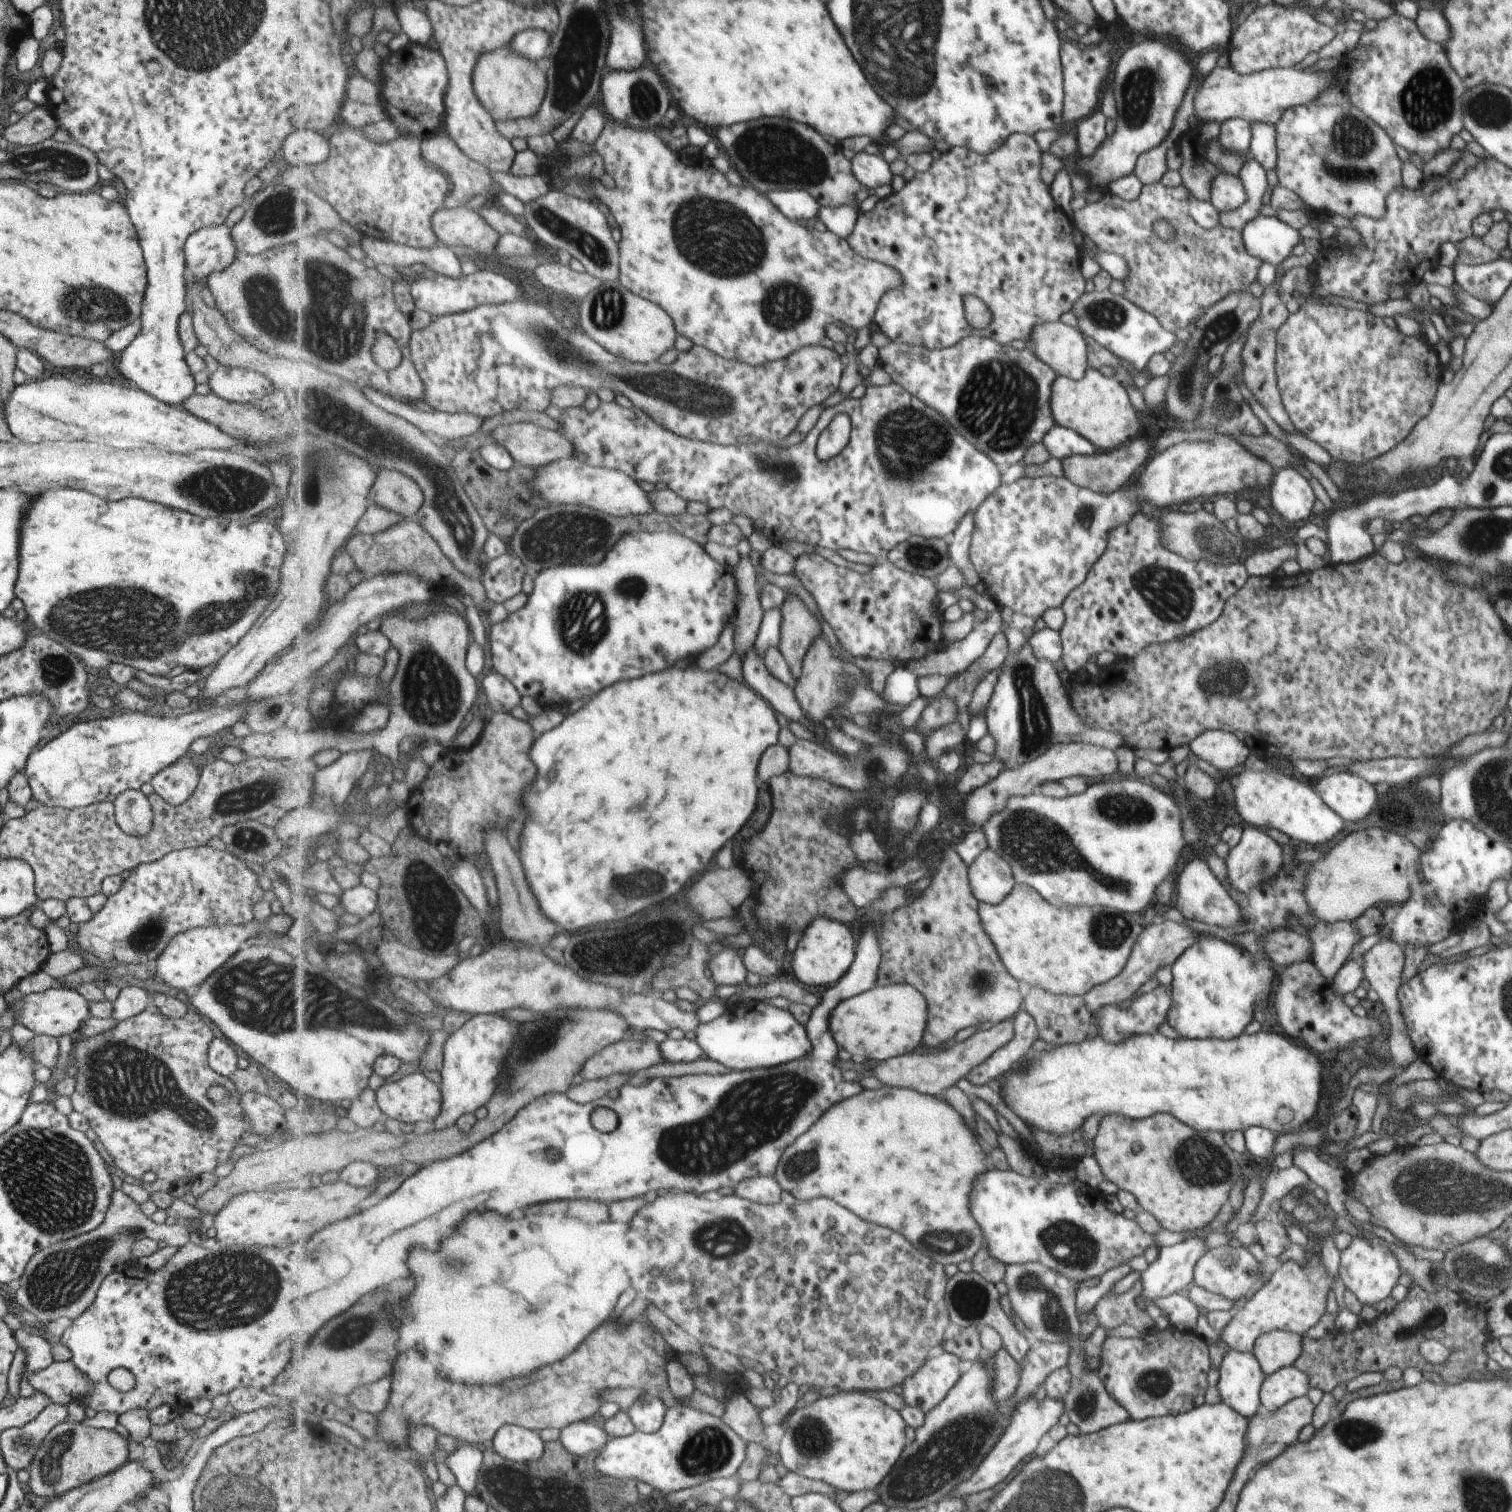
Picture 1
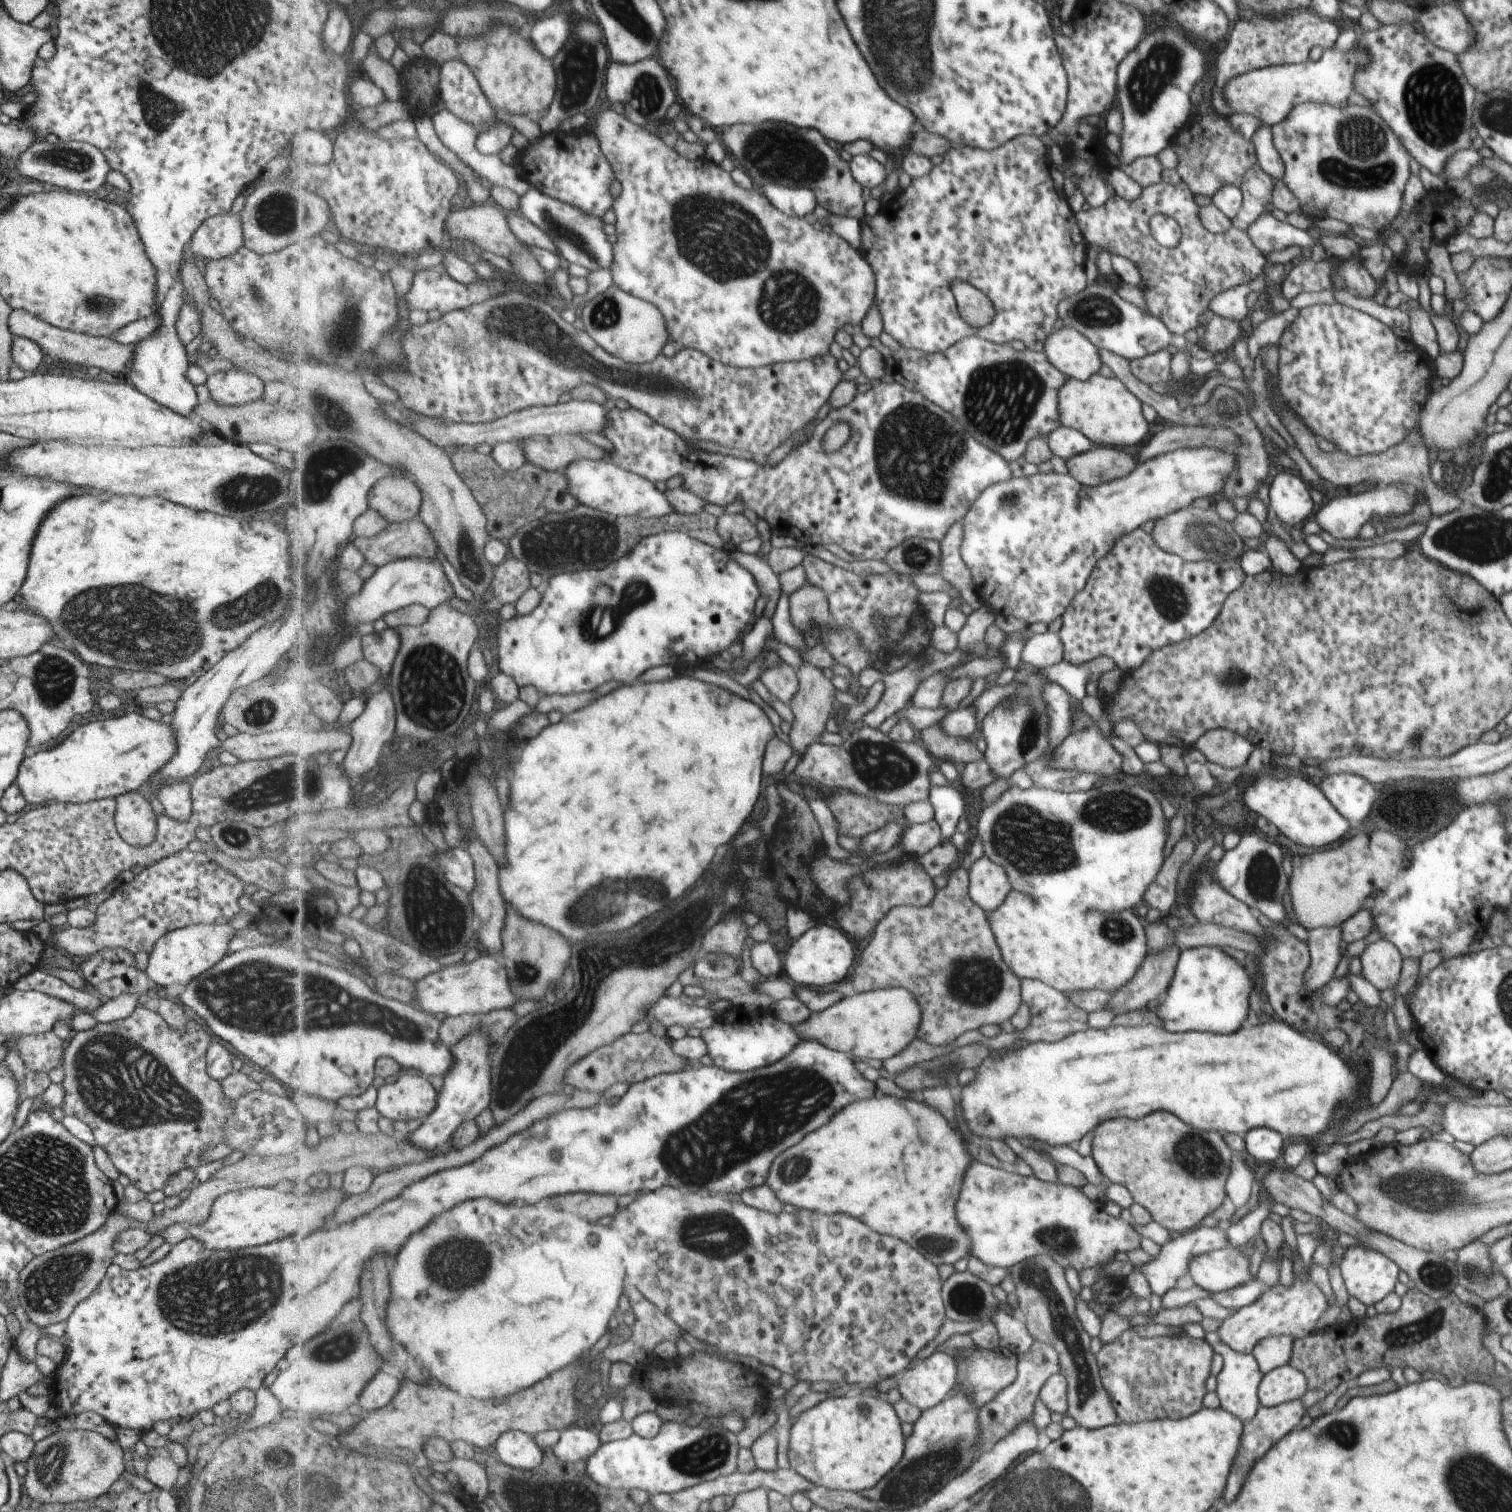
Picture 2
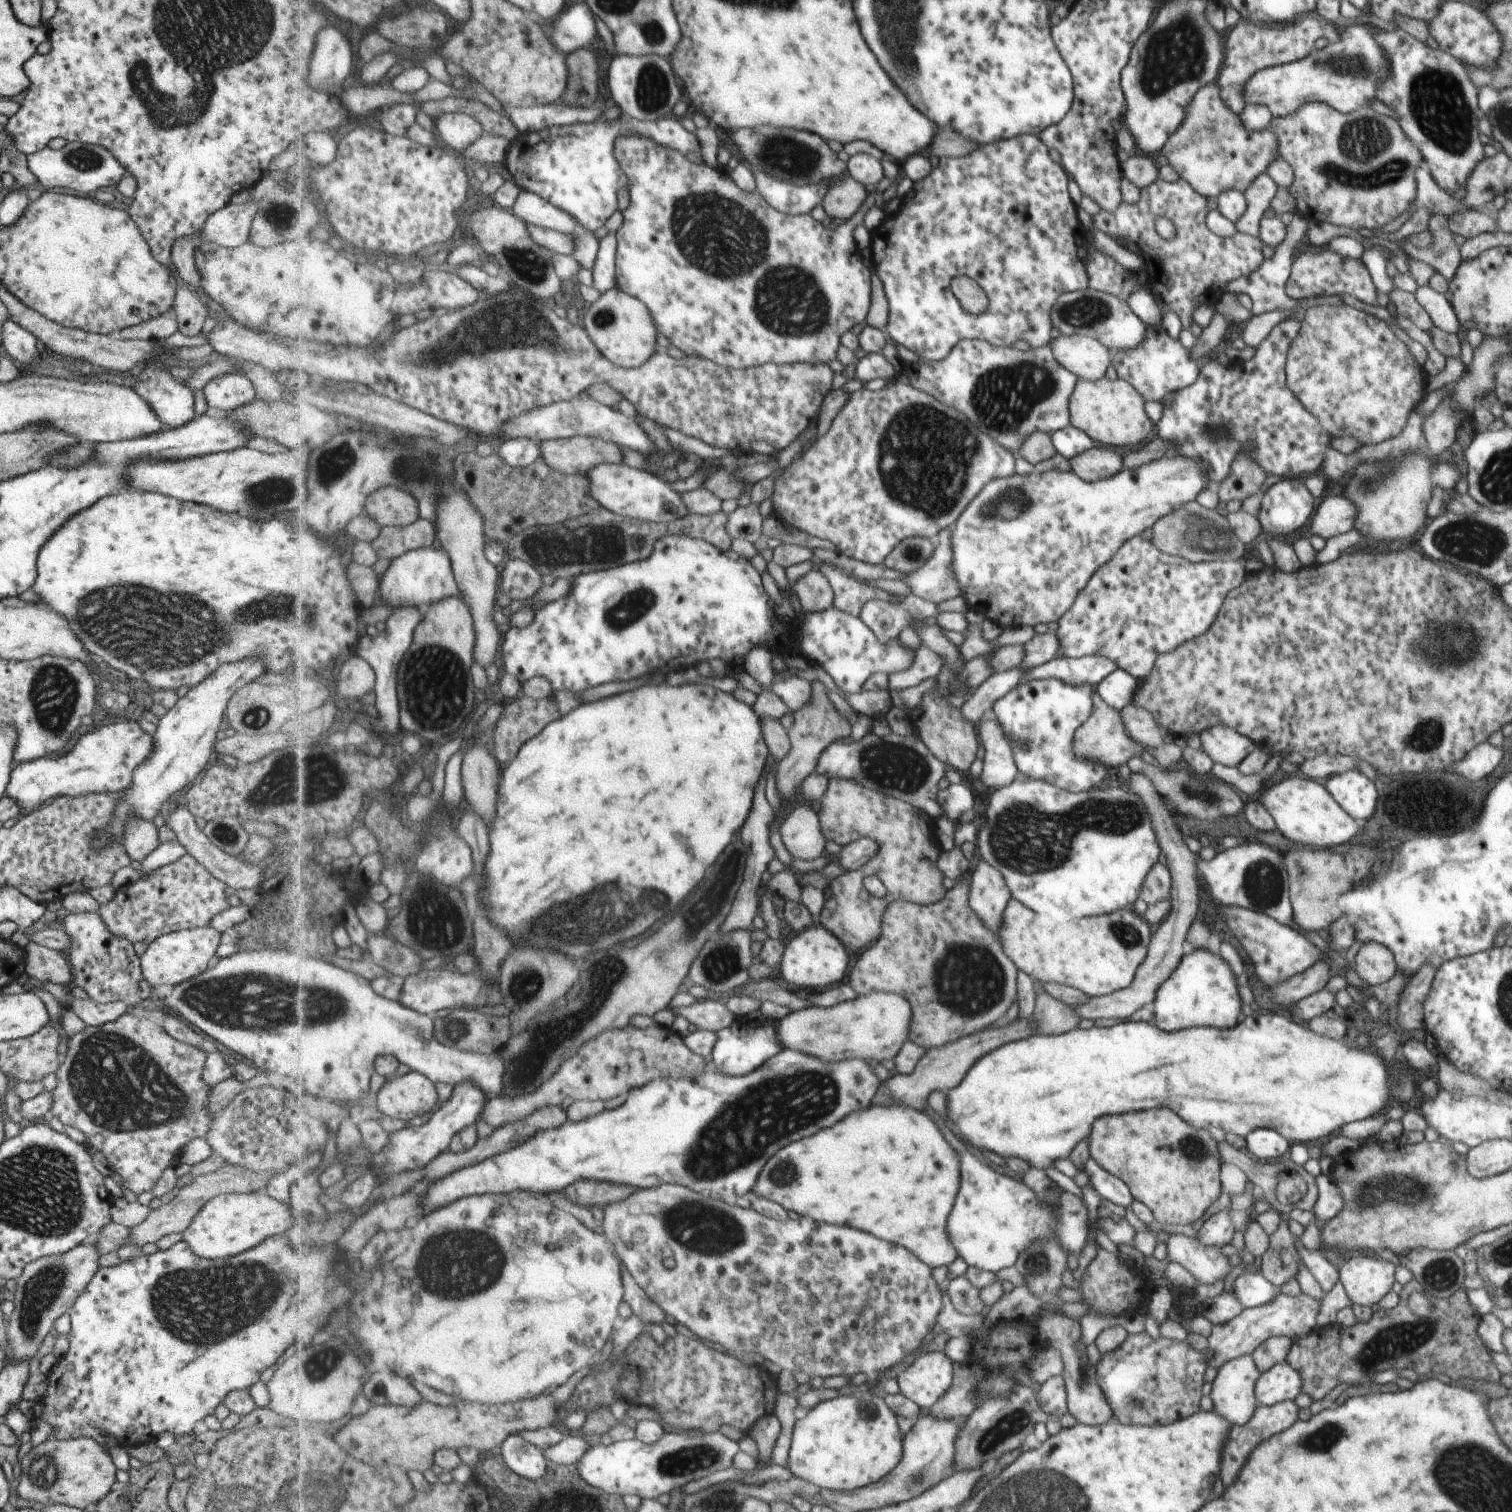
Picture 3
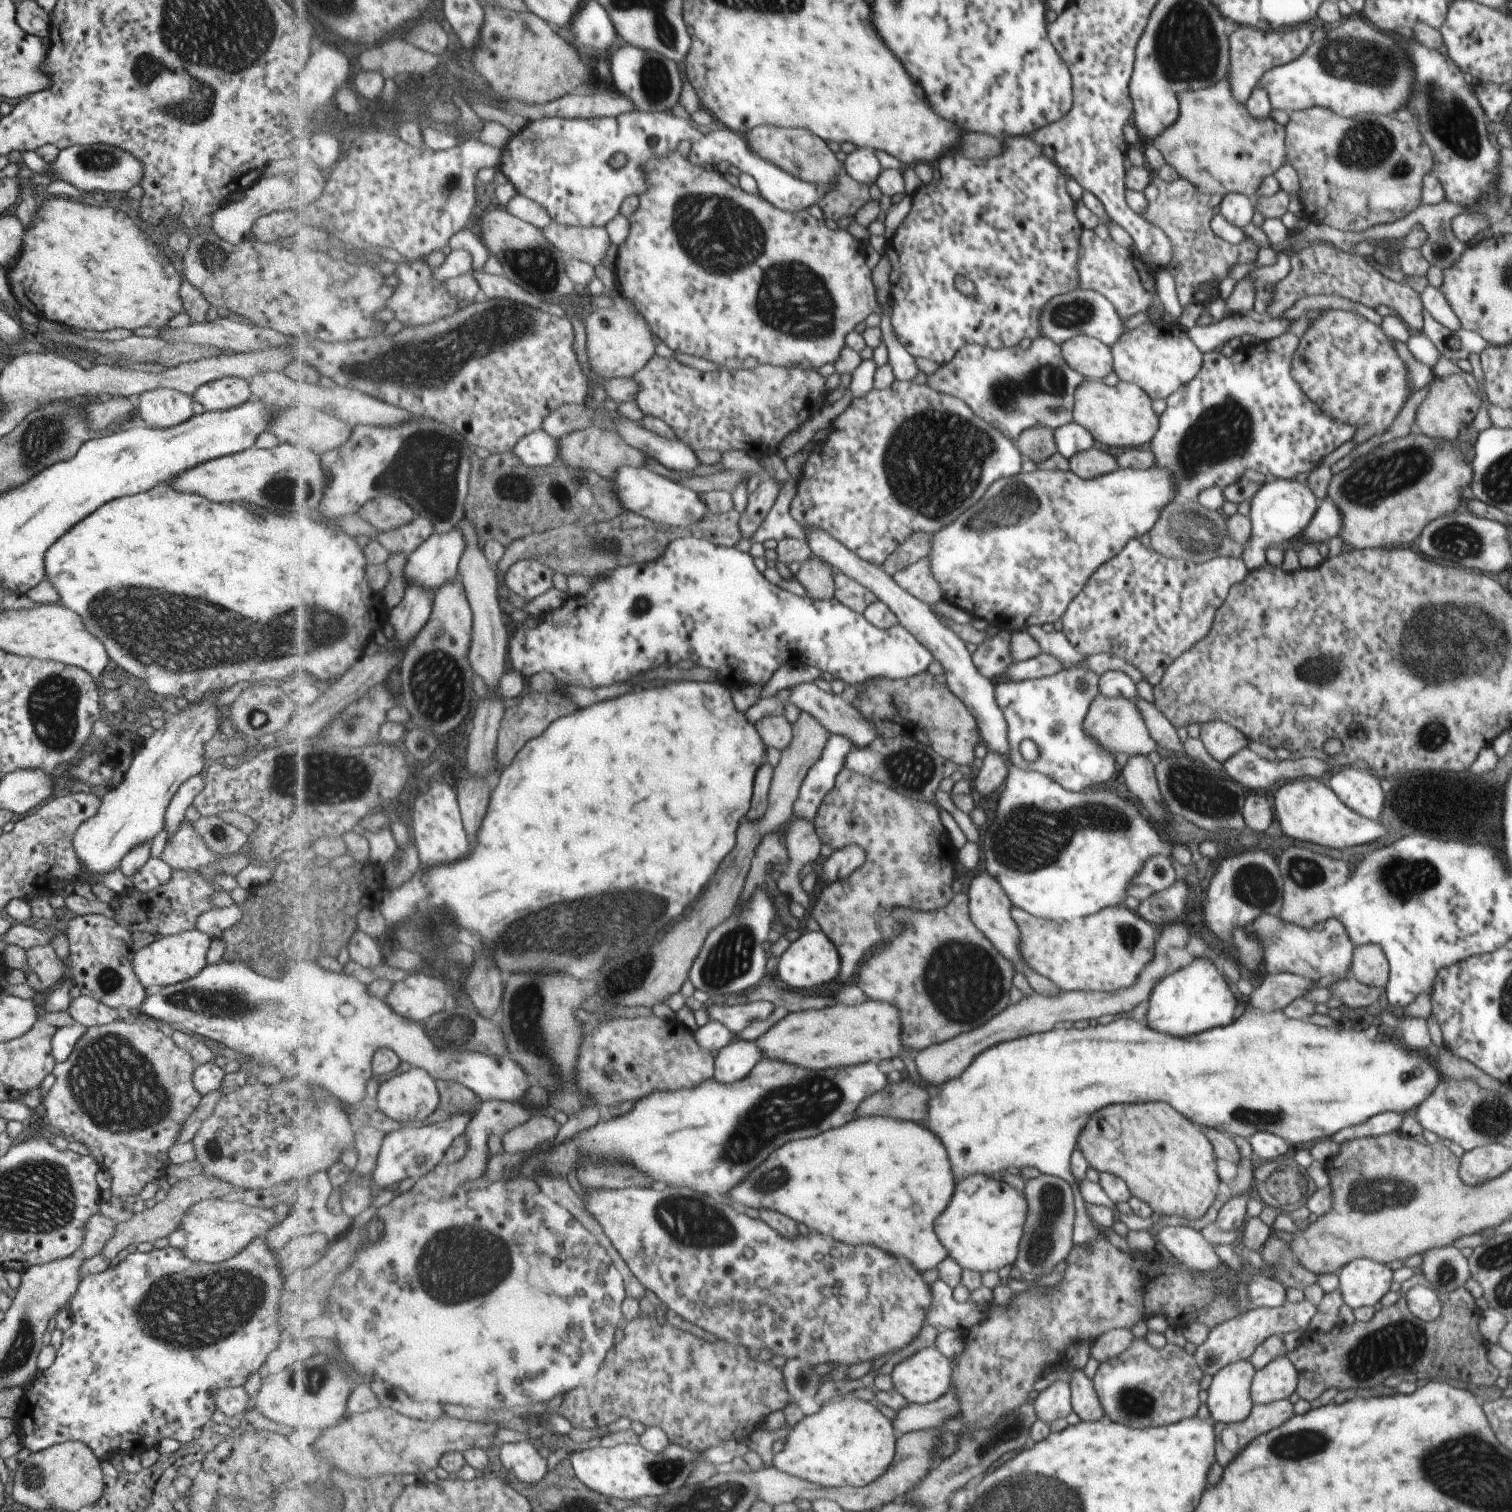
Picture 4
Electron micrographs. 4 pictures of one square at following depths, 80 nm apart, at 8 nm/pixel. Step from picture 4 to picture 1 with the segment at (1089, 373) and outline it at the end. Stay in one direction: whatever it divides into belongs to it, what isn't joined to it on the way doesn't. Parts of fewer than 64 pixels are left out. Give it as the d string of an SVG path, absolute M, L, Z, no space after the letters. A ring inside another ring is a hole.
M1060 321L1040 322L1026 346L1058 376L1079 380L1086 368L1086 344L1081 333Z

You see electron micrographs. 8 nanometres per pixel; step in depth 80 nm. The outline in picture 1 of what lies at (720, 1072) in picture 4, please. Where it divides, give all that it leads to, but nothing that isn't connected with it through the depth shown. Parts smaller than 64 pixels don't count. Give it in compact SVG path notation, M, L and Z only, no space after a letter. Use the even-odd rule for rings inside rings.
M764 1001L729 1006L716 1019L703 1023L695 1033L696 1041L706 1056L733 1071L781 1066L805 1058L814 1047L807 1026L799 1024L789 1010L776 1008Z

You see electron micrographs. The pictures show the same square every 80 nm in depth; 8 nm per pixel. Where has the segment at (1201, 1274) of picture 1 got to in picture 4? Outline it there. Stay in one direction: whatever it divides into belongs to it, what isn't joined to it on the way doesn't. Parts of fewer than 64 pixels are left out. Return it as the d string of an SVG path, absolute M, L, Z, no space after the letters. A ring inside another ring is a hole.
M1165 1225L1159 1231L1155 1228L1152 1233L1154 1238L1165 1246L1169 1254L1188 1269L1209 1273L1218 1268L1221 1262L1213 1251L1213 1245L1195 1229Z

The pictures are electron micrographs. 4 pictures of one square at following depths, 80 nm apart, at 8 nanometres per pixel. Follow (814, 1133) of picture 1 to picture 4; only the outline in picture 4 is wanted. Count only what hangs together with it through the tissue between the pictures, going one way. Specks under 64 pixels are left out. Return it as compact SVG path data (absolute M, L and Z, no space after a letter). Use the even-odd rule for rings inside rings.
M889 1115L866 1116L855 1118L846 1125L837 1127L835 1130L829 1130L825 1134L819 1134L815 1138L805 1138L805 1140L795 1140L795 1142L785 1144L783 1148L773 1152L773 1156L769 1160L765 1160L761 1164L761 1168L757 1168L747 1180L744 1179L742 1183L739 1183L739 1186L736 1186L725 1196L731 1196L742 1207L754 1208L758 1213L761 1209L773 1209L782 1212L797 1222L804 1223L807 1228L811 1227L827 1237L833 1237L836 1241L843 1241L852 1245L880 1246L880 1249L886 1250L890 1255L903 1257L905 1261L911 1261L912 1265L915 1265L920 1271L924 1271L929 1268L937 1268L947 1256L950 1256L947 1247L936 1233L935 1221L951 1204L951 1198L953 1198L955 1188L957 1188L955 1174L951 1170L953 1168L951 1168L951 1162L949 1162L949 1156L947 1156L947 1150L945 1150L943 1142L939 1142L937 1134L933 1134L931 1129L923 1122L898 1119Z

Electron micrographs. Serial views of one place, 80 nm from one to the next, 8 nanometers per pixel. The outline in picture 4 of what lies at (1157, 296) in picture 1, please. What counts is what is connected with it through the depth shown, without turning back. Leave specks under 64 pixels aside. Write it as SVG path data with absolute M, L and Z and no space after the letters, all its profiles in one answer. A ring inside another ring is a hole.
M1155 174L1142 193L1147 198L1147 210L1138 215L1147 225L1161 229L1177 246L1178 258L1175 262L1171 262L1169 268L1175 273L1177 300L1181 307L1201 302L1204 295L1201 292L1203 286L1211 286L1211 282L1217 282L1216 289L1219 290L1223 282L1229 279L1227 274L1231 274L1235 266L1243 266L1247 262L1259 262L1261 247L1255 239L1245 237L1239 244L1232 245L1211 230L1211 218L1215 216L1215 210L1212 208L1218 205L1222 197L1217 193L1208 195L1198 191L1183 178L1165 182Z

